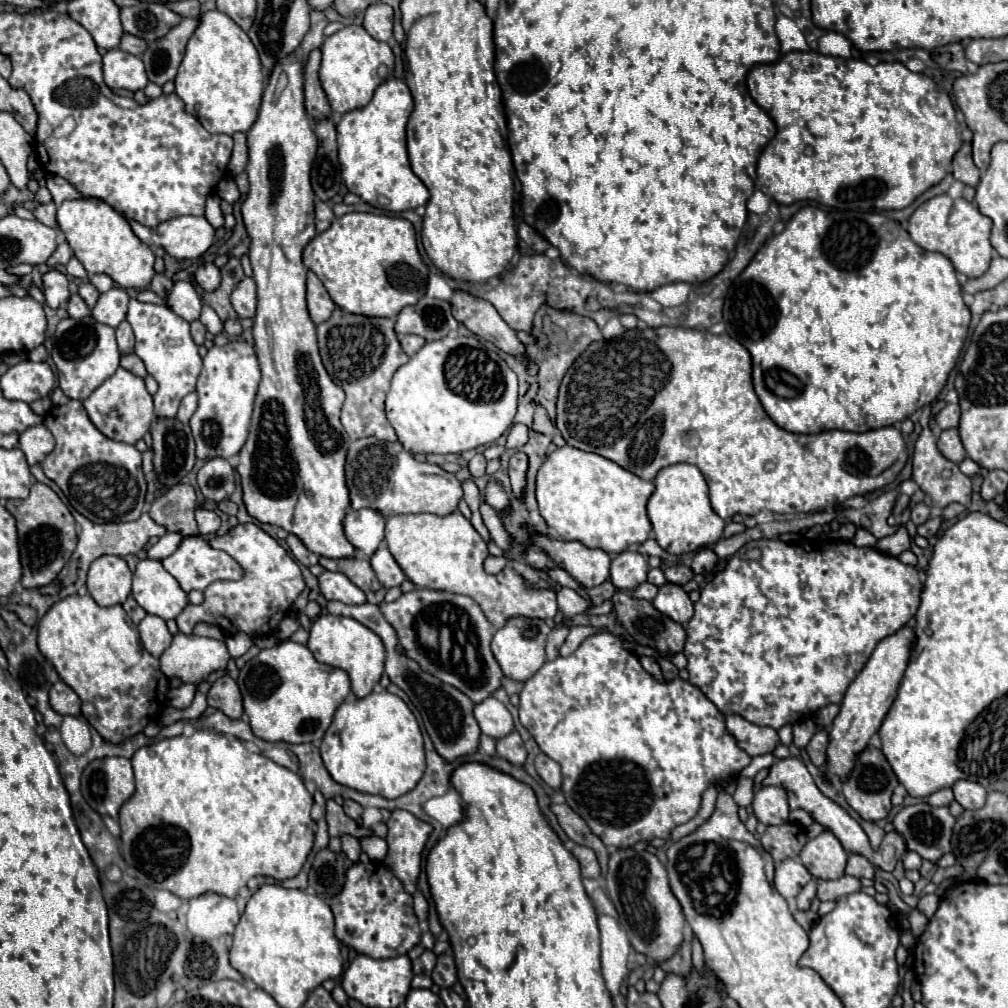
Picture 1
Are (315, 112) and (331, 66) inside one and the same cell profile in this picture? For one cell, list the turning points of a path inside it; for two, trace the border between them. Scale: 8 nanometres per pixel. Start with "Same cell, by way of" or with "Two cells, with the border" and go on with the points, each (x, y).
Two cells, with the border (320, 47), (321, 64), (319, 69), (319, 79), (322, 88), (326, 93), (330, 108), (332, 109), (334, 116)

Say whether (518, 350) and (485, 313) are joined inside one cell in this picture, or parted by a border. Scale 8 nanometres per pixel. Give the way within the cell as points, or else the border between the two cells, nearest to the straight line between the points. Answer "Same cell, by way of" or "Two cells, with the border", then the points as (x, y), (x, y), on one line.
Same cell, by way of (505, 332)

